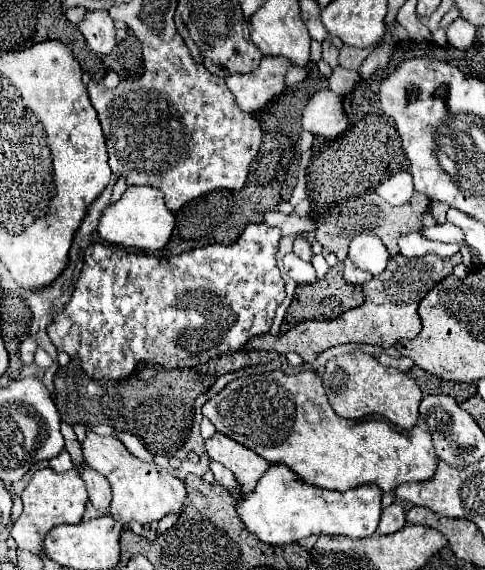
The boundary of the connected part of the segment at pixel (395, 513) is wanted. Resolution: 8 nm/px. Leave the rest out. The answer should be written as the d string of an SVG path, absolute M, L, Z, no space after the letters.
M392 503L390 507L382 509L382 517L380 517L380 525L378 525L378 535L390 535L400 531L406 525L404 519L404 509L400 503Z

